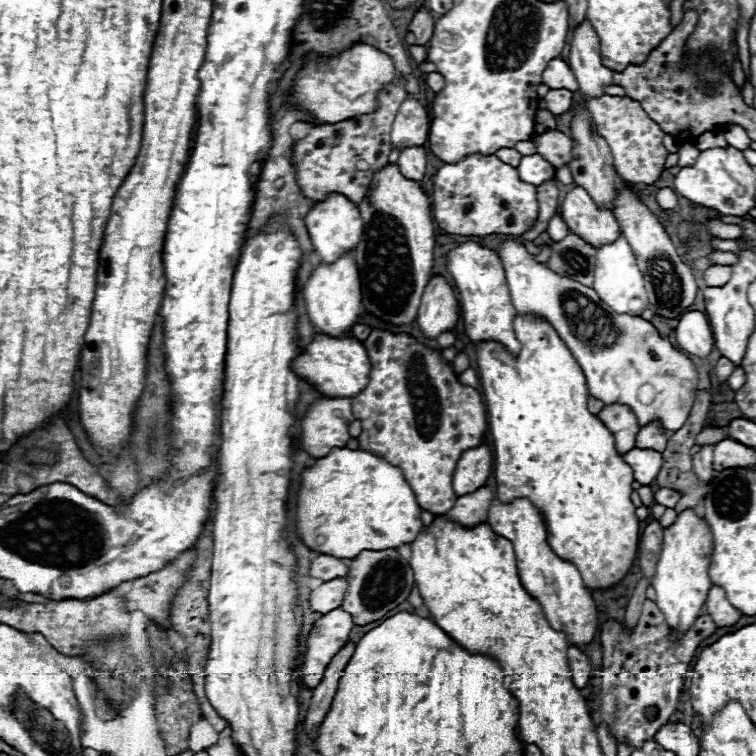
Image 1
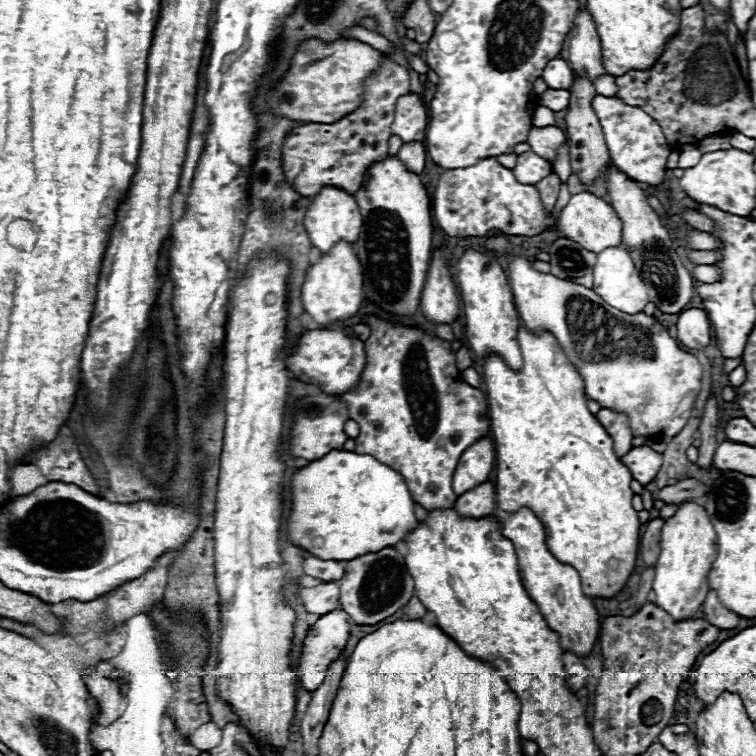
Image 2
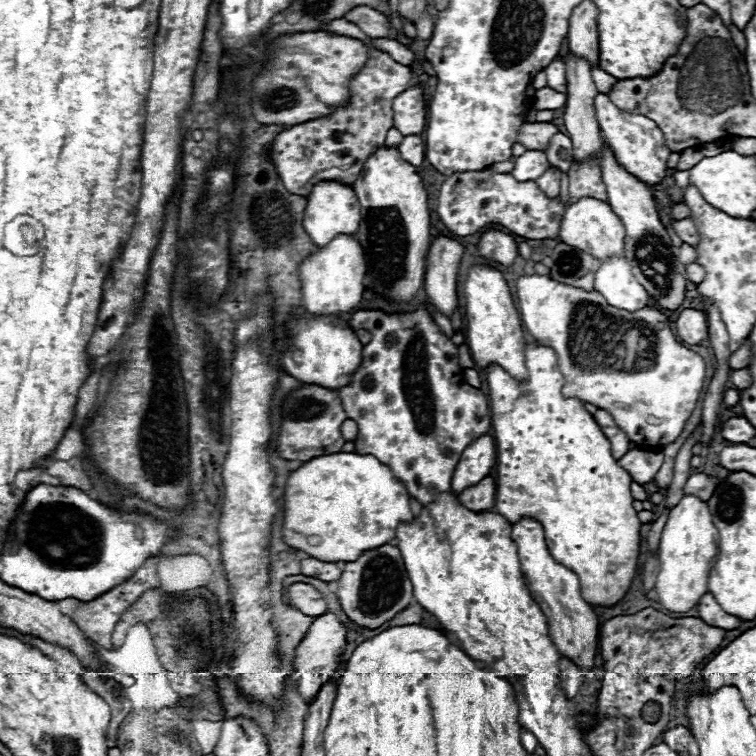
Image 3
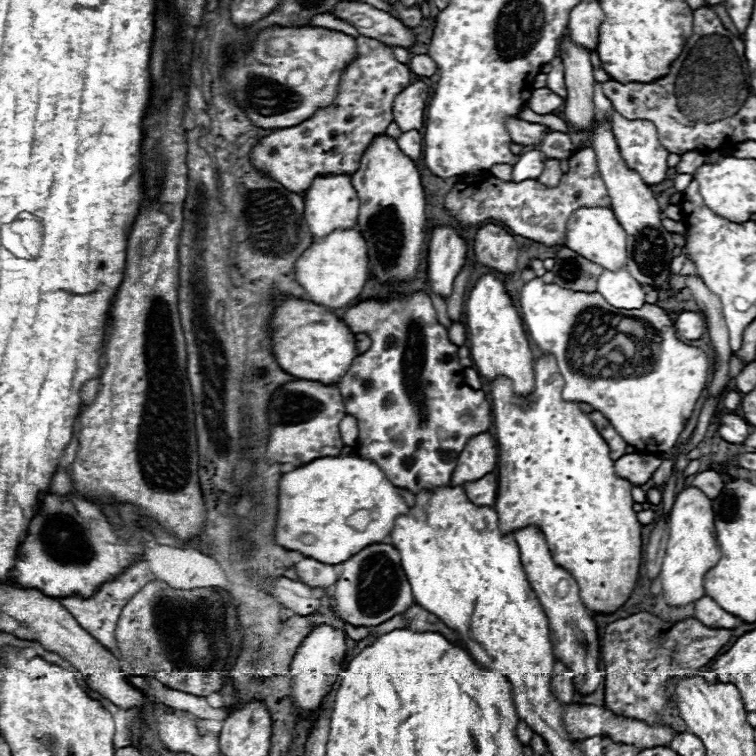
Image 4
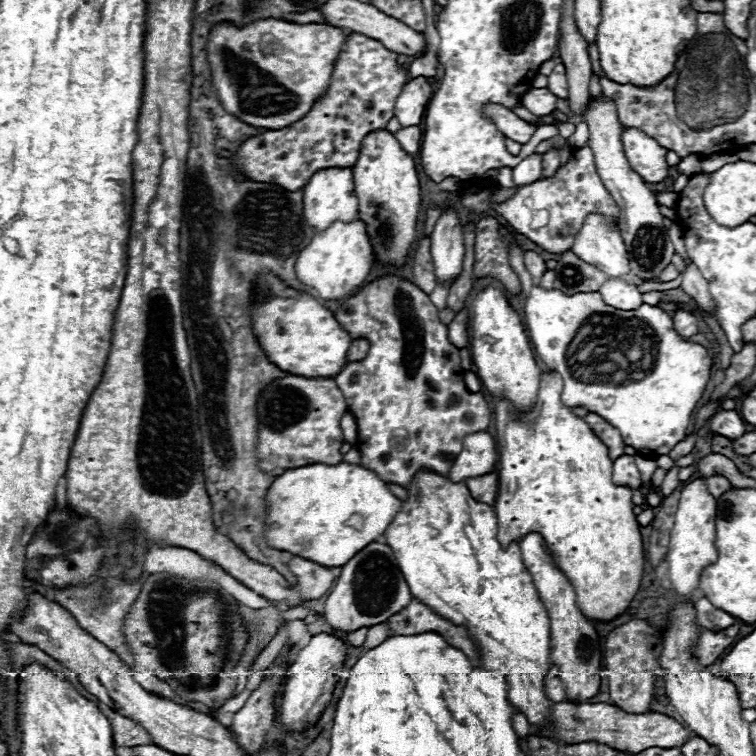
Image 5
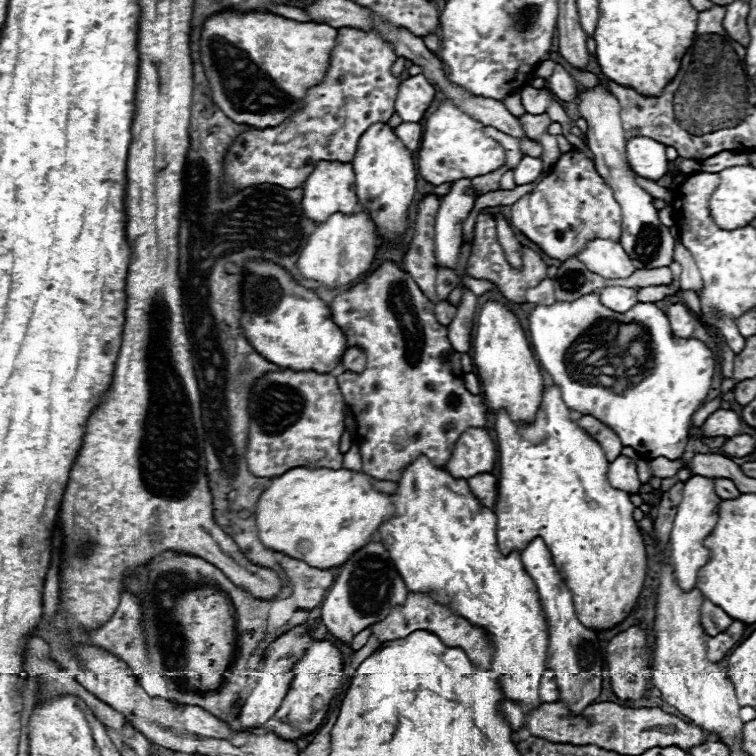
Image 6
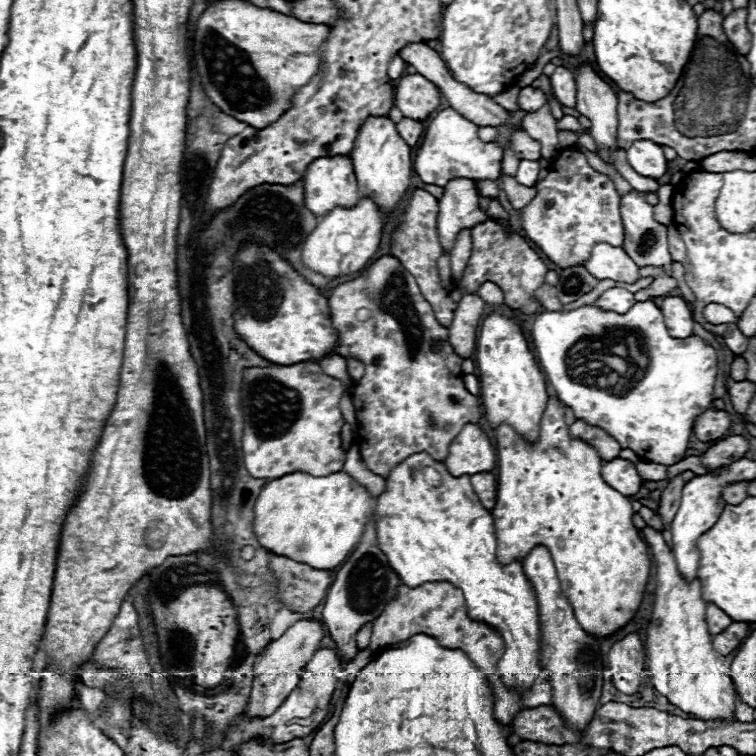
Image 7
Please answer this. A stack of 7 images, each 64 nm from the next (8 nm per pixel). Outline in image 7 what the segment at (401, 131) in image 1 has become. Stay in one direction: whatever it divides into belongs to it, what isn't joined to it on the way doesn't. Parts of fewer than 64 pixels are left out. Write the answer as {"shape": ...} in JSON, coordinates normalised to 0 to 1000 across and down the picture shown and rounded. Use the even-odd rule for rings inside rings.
{"shape":[[[540,98],[526,106],[524,143],[534,156],[561,159],[582,138],[582,119],[558,98]]]}

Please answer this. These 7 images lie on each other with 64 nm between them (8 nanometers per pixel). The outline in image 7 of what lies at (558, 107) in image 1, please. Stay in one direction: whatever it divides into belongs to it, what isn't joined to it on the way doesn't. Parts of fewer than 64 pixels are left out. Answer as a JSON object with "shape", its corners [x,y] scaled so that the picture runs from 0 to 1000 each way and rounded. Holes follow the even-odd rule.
{"shape":[[[696,114],[688,119],[688,127],[685,127],[685,138],[693,148],[709,148],[720,140],[722,135],[722,127],[717,119],[712,116],[704,116],[704,114]]]}

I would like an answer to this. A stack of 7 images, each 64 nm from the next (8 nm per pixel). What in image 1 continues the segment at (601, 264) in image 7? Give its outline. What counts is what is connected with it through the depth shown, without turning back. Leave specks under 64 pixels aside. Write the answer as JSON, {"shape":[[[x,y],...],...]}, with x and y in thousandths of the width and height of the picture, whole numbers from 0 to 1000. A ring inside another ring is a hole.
{"shape":[[[759,246],[741,267],[743,291],[757,310],[765,310],[783,325],[812,320],[820,312],[820,299],[810,280],[791,278],[780,257],[770,246]]]}

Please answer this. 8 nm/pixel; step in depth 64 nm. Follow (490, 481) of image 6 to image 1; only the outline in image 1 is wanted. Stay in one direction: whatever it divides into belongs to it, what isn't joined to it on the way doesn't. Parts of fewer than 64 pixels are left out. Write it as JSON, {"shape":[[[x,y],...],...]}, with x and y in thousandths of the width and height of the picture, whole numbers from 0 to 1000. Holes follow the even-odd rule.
{"shape":[[[638,643],[630,651],[606,656],[603,667],[587,683],[593,688],[614,696],[614,698],[627,698],[627,696],[643,690],[646,669],[648,669],[651,656],[653,656],[651,648],[646,643]]]}

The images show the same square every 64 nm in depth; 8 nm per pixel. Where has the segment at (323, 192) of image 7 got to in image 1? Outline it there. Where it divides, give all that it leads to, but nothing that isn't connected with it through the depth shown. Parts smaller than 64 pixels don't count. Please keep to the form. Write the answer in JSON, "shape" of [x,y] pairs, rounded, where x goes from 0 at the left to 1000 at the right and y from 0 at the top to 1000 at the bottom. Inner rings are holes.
{"shape":[[[439,257],[437,262],[431,262],[426,267],[418,267],[413,272],[410,283],[405,283],[405,302],[407,302],[407,310],[410,310],[413,325],[423,336],[426,347],[429,349],[442,349],[452,336],[466,333],[468,325],[474,325],[474,320],[479,315],[481,296],[479,296],[474,275],[458,259]]]}

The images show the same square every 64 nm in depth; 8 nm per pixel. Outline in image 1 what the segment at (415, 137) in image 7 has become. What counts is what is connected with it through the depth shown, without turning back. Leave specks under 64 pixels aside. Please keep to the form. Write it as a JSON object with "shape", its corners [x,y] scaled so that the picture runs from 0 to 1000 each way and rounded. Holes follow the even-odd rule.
{"shape":[[[537,196],[529,201],[526,209],[526,222],[532,228],[532,233],[548,238],[548,241],[558,241],[561,230],[563,230],[563,201],[561,196]]]}

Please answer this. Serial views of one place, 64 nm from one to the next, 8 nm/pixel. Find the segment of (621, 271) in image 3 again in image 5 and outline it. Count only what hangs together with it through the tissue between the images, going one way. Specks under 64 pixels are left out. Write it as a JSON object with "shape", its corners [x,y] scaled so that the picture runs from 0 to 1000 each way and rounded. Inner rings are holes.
{"shape":[[[804,368],[794,384],[796,397],[804,405],[812,405],[817,410],[841,410],[844,405],[849,405],[849,386],[844,384],[841,376],[831,376],[823,368]]]}

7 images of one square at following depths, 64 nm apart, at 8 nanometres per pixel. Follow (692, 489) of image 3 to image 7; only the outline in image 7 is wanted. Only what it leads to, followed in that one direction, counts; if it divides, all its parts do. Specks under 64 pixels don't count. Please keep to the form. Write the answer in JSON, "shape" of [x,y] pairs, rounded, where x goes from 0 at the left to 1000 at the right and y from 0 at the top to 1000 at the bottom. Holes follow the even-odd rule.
{"shape":[[[974,638],[974,640],[966,640],[955,648],[955,659],[963,664],[963,667],[976,667],[987,659],[987,638]]]}

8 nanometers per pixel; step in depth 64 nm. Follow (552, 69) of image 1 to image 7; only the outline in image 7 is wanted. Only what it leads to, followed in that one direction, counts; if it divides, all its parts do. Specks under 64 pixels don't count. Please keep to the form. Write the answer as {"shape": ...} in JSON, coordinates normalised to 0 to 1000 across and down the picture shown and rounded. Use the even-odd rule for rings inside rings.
{"shape":[[[735,87],[733,98],[728,101],[728,111],[730,111],[730,122],[741,138],[762,140],[762,108],[759,108],[759,98],[754,93]]]}

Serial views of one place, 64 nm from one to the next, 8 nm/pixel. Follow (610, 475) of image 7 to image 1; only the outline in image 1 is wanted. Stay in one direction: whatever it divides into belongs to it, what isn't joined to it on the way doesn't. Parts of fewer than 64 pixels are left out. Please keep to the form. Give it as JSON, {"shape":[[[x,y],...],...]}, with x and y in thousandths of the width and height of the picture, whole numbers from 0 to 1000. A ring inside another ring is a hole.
{"shape":[[[836,593],[823,606],[825,606],[825,611],[831,611],[836,616],[839,635],[847,640],[860,640],[876,619],[876,601],[868,595]]]}

